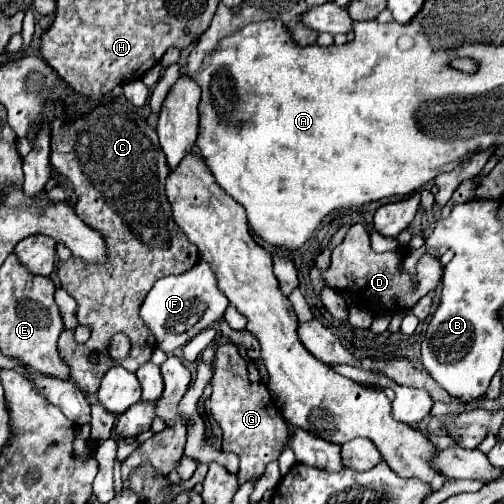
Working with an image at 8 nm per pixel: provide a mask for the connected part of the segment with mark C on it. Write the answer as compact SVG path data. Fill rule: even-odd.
M56 101L50 163L62 177L72 181L74 193L78 195L74 209L86 225L100 231L106 243L106 261L96 265L80 257L58 261L56 273L60 285L78 301L78 323L92 329L92 337L84 345L76 345L74 333L62 333L58 349L70 365L70 379L90 395L96 395L100 379L110 367L124 365L134 373L142 363L150 361L156 339L138 315L140 303L144 303L144 297L160 277L184 273L196 263L196 245L188 241L172 219L172 209L164 193L170 169L160 149L156 129L128 103L112 101L74 121L66 121L64 111L64 103ZM114 333L126 333L130 337L130 355L120 363L108 363L108 357L90 363L92 353L106 355L106 345Z

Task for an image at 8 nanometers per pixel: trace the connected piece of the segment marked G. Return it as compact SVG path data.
M234 343L218 347L218 353L214 357L212 397L208 403L212 417L224 431L222 451L230 451L240 457L240 467L236 473L238 485L246 483L246 479L260 479L266 465L280 457L288 439L288 427L268 387L264 383L250 383L246 361L240 357L238 347Z

